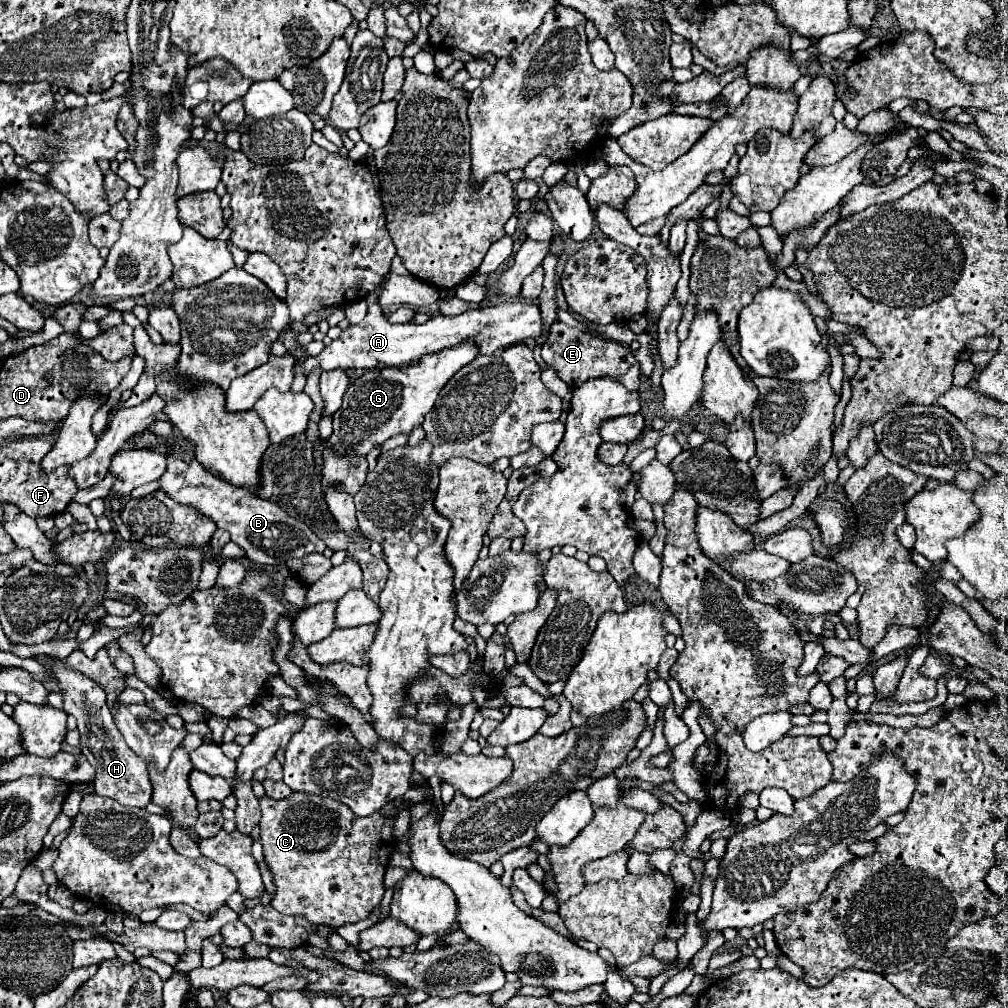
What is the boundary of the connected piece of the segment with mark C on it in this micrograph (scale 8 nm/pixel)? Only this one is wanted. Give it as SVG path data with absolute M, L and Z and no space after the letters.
M294 793L292 797L282 801L262 797L260 809L260 841L276 883L276 897L270 905L284 915L304 917L312 925L326 923L332 927L340 927L346 923L368 919L370 913L380 905L384 895L382 879L390 855L396 847L396 841L392 837L394 817L386 819L378 811L368 817L356 817L346 805L310 793Z

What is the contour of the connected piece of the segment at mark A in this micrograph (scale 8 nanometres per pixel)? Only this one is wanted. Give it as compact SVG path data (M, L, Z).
M380 287L370 293L368 299L368 313L358 325L348 325L348 329L342 331L342 335L326 345L326 349L318 357L308 357L304 363L296 363L294 373L308 375L314 367L322 367L324 371L330 369L374 369L378 363L384 363L386 367L406 367L414 361L420 361L420 357L438 353L444 347L454 347L464 339L474 339L480 347L482 355L492 355L500 347L510 347L514 343L524 341L526 337L538 337L542 333L542 317L540 309L532 303L498 303L494 307L486 309L468 309L456 317L432 317L424 325L392 325L384 313L378 309L376 297L380 293Z

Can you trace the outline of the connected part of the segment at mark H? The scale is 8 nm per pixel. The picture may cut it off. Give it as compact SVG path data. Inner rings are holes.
M48 655L54 659L52 665L48 665L48 671L52 673L52 679L58 683L58 693L62 695L64 711L78 721L78 733L80 733L80 751L86 755L86 759L96 767L96 795L110 797L126 807L140 807L146 809L146 805L152 801L152 783L148 777L148 769L144 759L136 757L136 753L124 743L120 731L116 729L110 709L106 705L106 693L104 689L88 679L84 673L74 671L66 667L58 657Z

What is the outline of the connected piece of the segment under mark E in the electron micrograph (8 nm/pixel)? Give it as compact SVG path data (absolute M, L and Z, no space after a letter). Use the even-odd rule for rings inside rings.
M558 321L552 323L550 335L548 335L546 343L542 345L542 359L550 367L554 367L558 371L558 377L570 387L578 387L584 381L588 381L592 377L602 377L602 375L614 377L616 381L624 383L628 389L638 389L638 385L640 385L640 365L634 359L630 347L626 347L618 341L590 335L578 327L568 327Z

